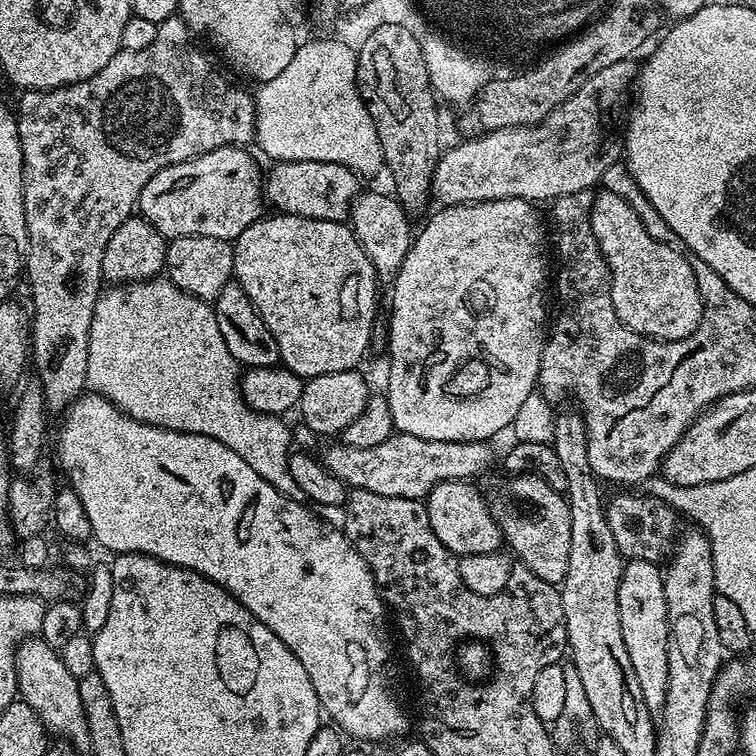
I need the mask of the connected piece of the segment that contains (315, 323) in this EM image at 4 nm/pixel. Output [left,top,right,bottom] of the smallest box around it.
[232,214,376,378]

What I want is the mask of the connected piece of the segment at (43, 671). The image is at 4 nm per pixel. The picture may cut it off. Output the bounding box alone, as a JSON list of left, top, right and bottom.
[16,638,90,750]

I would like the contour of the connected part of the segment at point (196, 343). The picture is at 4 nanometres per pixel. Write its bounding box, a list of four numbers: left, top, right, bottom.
[86,278,293,484]

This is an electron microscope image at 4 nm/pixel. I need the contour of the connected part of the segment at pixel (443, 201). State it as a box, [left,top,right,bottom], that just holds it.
[430,59,638,206]

